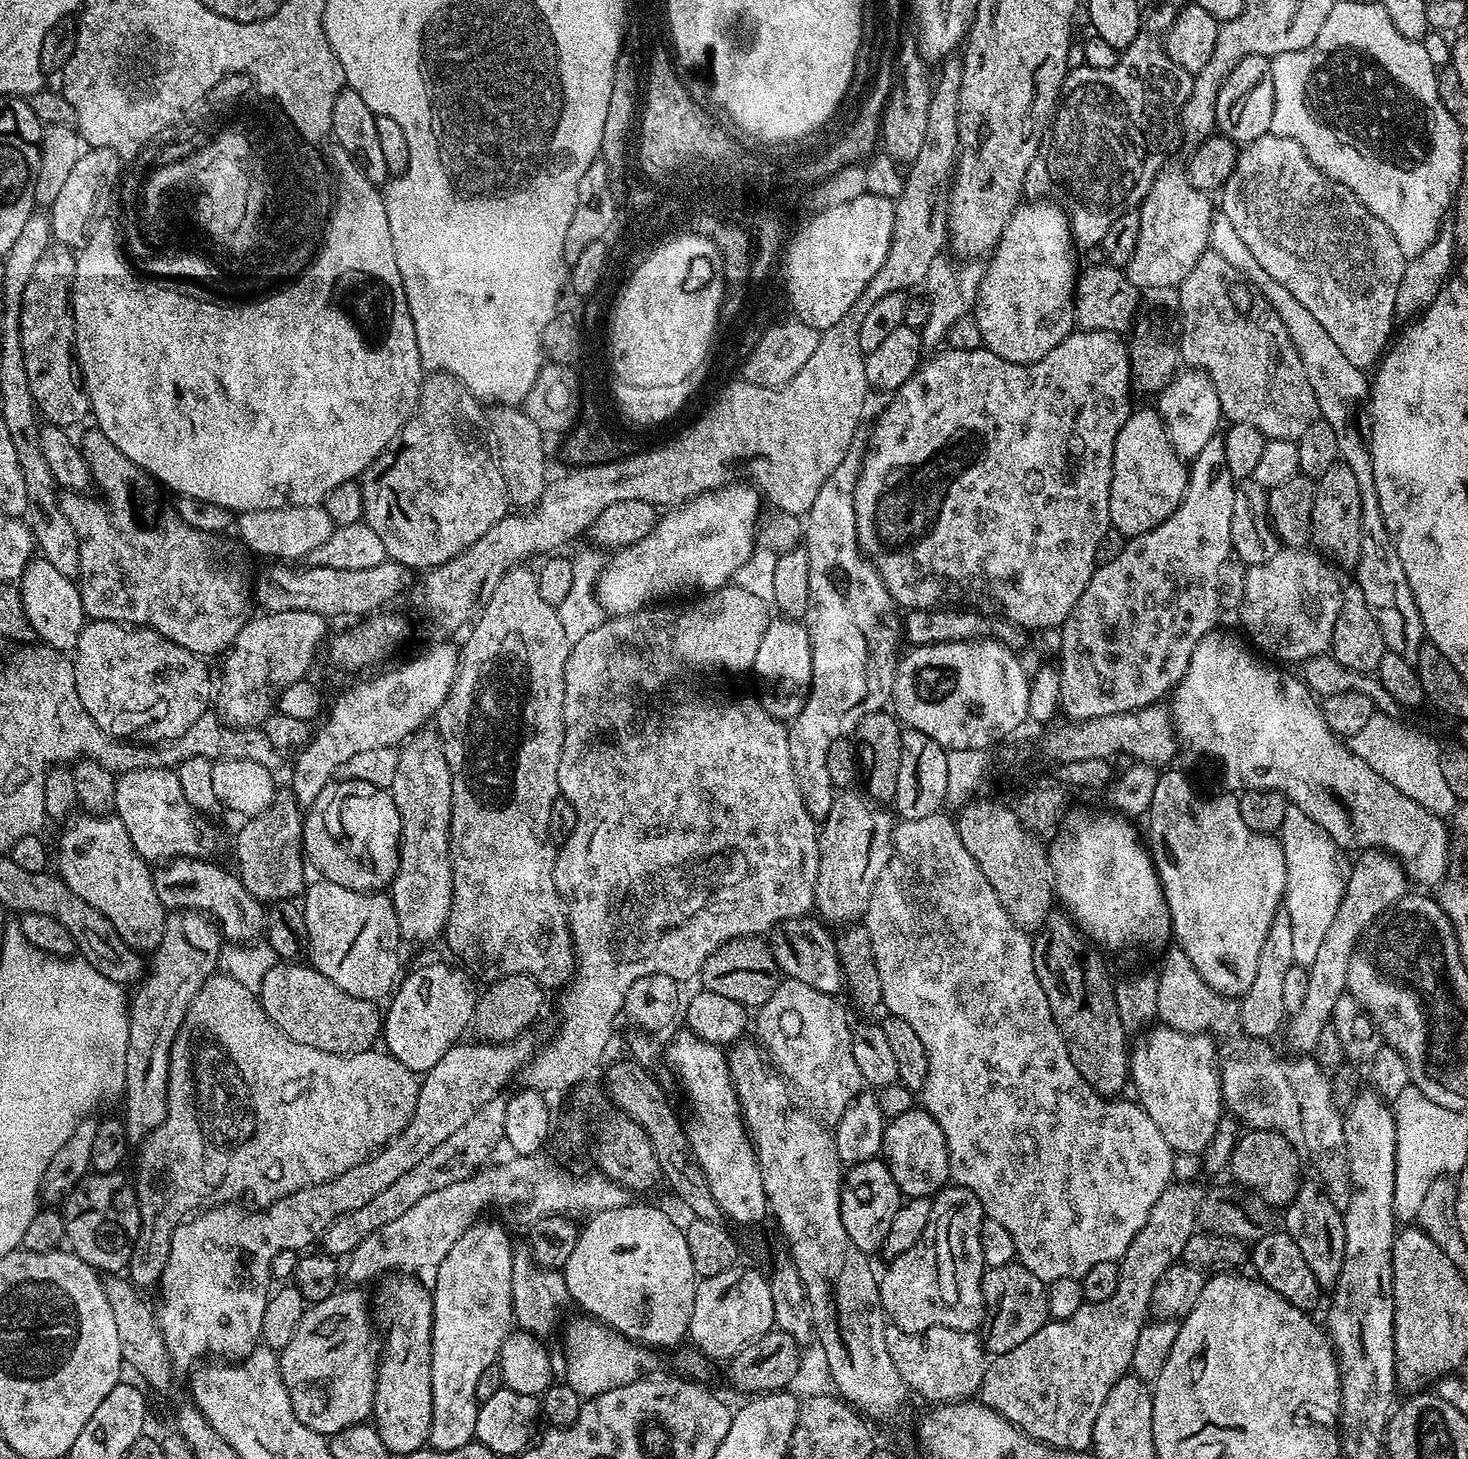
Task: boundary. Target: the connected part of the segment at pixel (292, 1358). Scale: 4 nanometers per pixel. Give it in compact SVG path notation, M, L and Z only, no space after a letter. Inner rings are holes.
M336 1290L331 1296L325 1298L324 1301L313 1303L307 1309L302 1318L302 1322L298 1326L298 1330L294 1330L294 1338L290 1338L290 1342L279 1353L280 1376L284 1380L284 1385L288 1391L288 1397L292 1403L294 1414L298 1418L298 1422L302 1422L310 1430L320 1433L321 1436L327 1438L338 1430L345 1428L350 1424L359 1424L367 1421L372 1416L372 1393L374 1391L374 1360L368 1357L368 1316L364 1313L364 1300L356 1292L342 1292Z

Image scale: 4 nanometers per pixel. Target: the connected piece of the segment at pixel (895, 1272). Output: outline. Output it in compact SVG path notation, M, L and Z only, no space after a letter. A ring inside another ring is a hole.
M959 1186L941 1187L931 1201L930 1222L926 1222L926 1230L922 1230L918 1242L900 1256L891 1257L892 1265L885 1270L884 1276L882 1272L879 1277L880 1301L887 1319L903 1332L953 1328L959 1332L975 1333L986 1320L986 1269L980 1245L984 1208L972 1192Z

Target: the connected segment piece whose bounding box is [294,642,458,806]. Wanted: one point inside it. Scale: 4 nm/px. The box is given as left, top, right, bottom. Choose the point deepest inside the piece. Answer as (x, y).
(383, 713)

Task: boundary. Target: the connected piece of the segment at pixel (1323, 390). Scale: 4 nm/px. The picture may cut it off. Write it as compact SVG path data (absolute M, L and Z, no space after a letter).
M1220 214L1213 219L1209 243L1211 251L1220 255L1224 261L1230 262L1234 270L1241 272L1249 284L1267 298L1270 306L1274 306L1278 318L1282 318L1282 326L1286 326L1286 334L1290 334L1290 342L1294 342L1296 352L1302 358L1302 366L1306 366L1306 378L1310 378L1310 386L1314 386L1314 398L1320 407L1320 416L1335 428L1338 444L1365 440L1365 433L1360 432L1355 420L1356 407L1359 406L1360 400L1367 401L1370 396L1369 381L1364 381L1365 373L1350 366L1346 354L1342 354L1334 338L1330 338L1330 334L1322 330L1318 318L1314 318L1314 314L1310 314L1310 310L1306 310L1306 306L1302 306L1302 302L1298 302L1298 298L1294 298L1294 294L1290 294L1286 286L1274 282L1274 278L1270 278L1266 270L1262 270L1258 258L1250 254L1246 242L1242 242L1238 230L1234 230L1234 222L1230 222L1228 216Z

